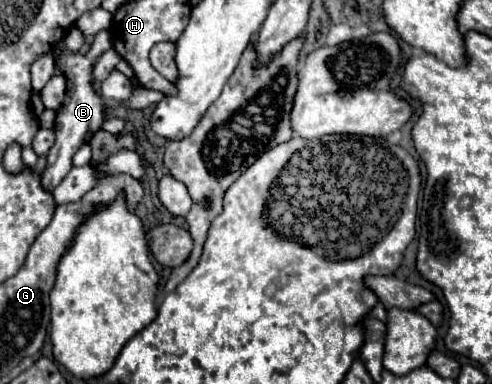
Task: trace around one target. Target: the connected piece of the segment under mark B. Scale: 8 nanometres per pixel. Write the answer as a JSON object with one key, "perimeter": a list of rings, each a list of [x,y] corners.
{"perimeter":[[[103,29],[99,31],[95,37],[93,37],[93,43],[91,43],[91,49],[81,55],[81,53],[69,53],[65,49],[61,49],[61,45],[55,47],[55,63],[57,67],[63,71],[65,79],[67,79],[67,99],[63,101],[63,105],[57,109],[57,119],[55,119],[55,143],[53,147],[49,149],[47,153],[47,167],[43,171],[43,187],[47,191],[53,191],[61,179],[69,173],[69,169],[73,167],[71,165],[71,157],[73,153],[91,139],[91,135],[95,131],[101,129],[101,125],[105,123],[105,109],[107,109],[107,103],[105,99],[99,95],[99,91],[93,87],[93,67],[97,63],[97,59],[113,47],[113,41],[111,41],[111,33],[109,29]]]}

